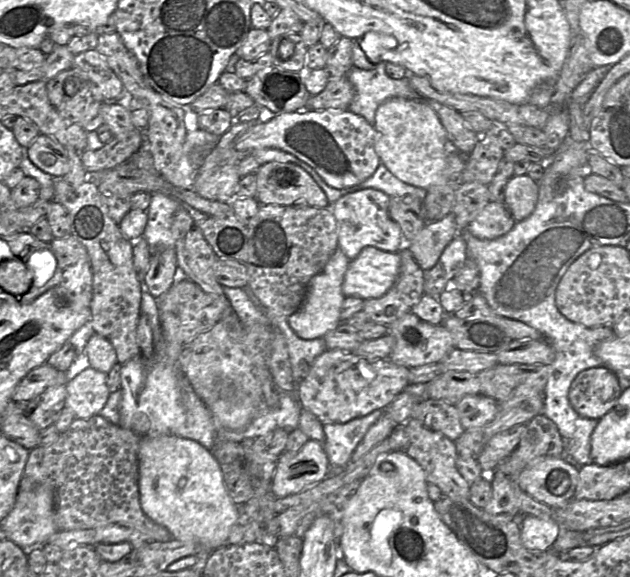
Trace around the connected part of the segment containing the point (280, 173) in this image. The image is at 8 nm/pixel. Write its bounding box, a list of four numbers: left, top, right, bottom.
[255,161,328,208]

